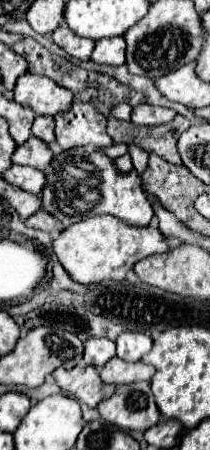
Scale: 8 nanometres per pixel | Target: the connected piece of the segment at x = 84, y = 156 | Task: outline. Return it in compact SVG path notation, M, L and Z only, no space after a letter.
M83 148L55 150L45 176L47 182L41 192L41 206L65 226L97 214L111 214L131 226L147 226L153 218L153 208L137 172L131 170L129 174L121 174L115 162L101 152L87 152Z

